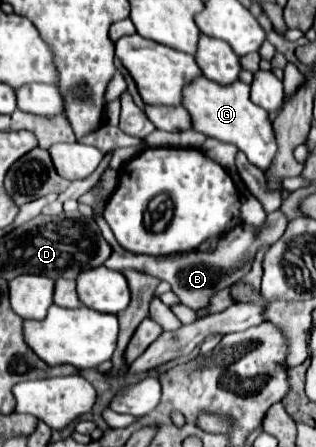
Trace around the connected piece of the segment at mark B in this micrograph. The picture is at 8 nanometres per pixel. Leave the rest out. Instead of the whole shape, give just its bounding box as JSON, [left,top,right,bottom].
[96,209,288,311]

